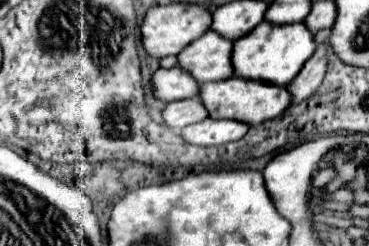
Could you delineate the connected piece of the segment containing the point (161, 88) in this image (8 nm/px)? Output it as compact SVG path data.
M180 66L160 68L154 72L154 94L164 102L194 98L198 92L200 84L192 78L192 74L180 70Z

